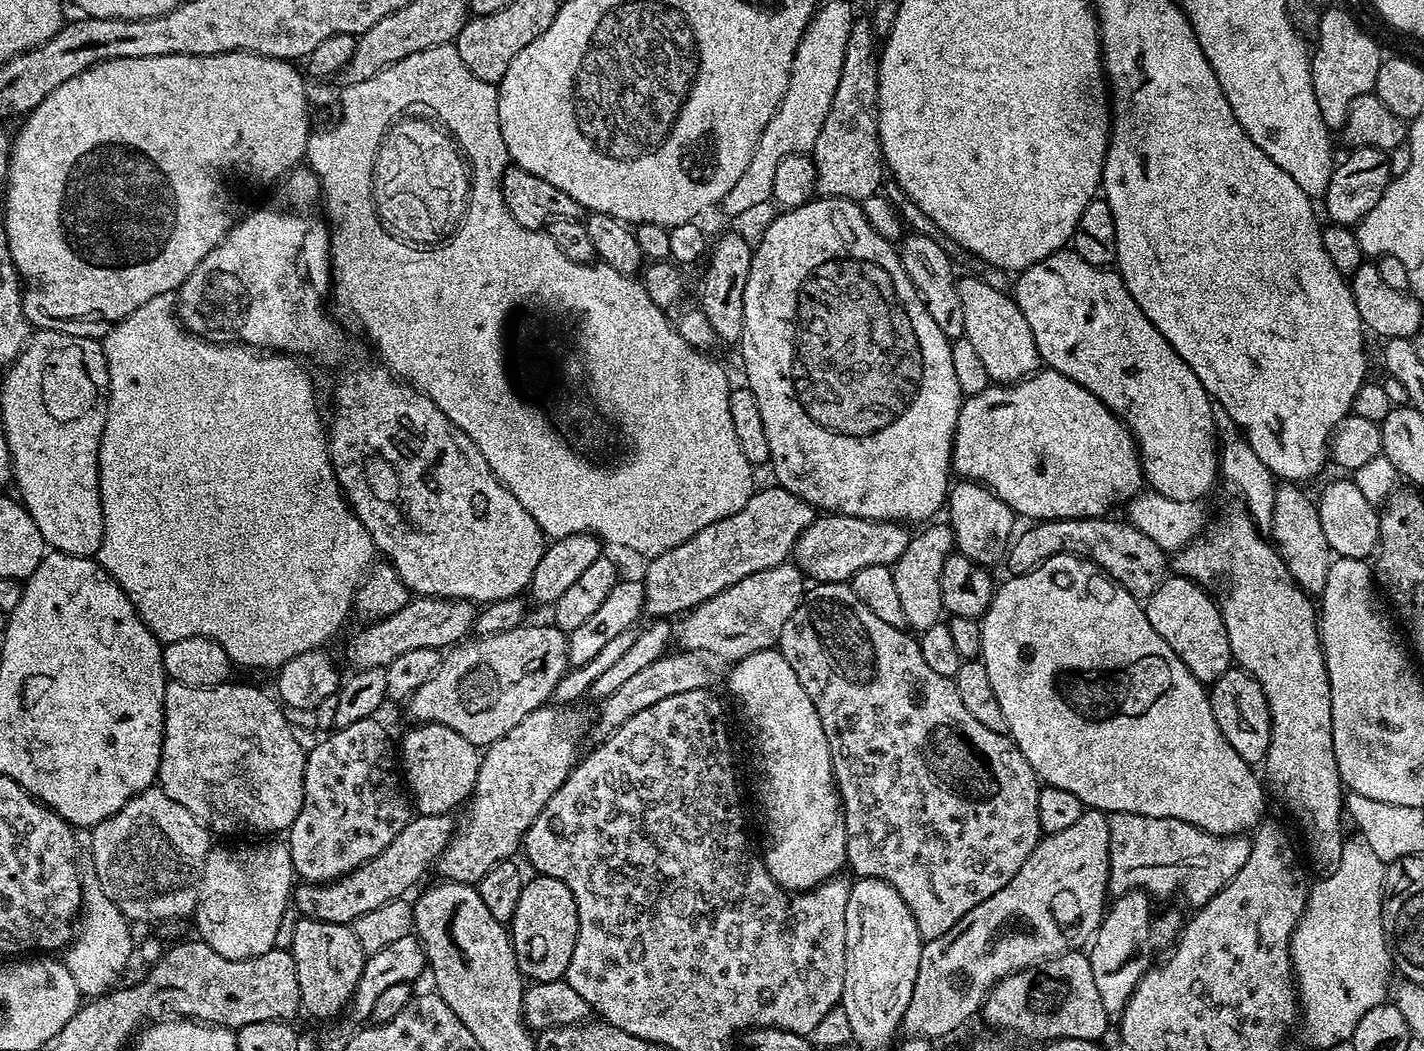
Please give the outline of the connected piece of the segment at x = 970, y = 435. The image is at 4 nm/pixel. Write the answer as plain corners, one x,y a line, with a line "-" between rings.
1047,366
1041,367
1031,376
1019,380
1016,384
992,384
986,390
982,390
982,394
969,396
961,403
958,426
952,439
952,472
957,477
975,480
977,484
984,485
995,496
1002,498
1002,502
1006,502
1006,506
1010,506
1017,517
1029,516
1029,521
1032,522
1083,520
1086,516
1103,517
1105,514
1111,513
1108,511
1115,504
1123,505
1131,500
1137,492
1141,491
1142,485
1145,483
1144,470
1140,467
1140,453
1136,450
1136,439
1132,436
1128,425
1123,424
1099,398
1090,394
1090,390
1086,390
1086,386
1078,386
1078,382
1066,378
1066,374
1058,374
1058,370

